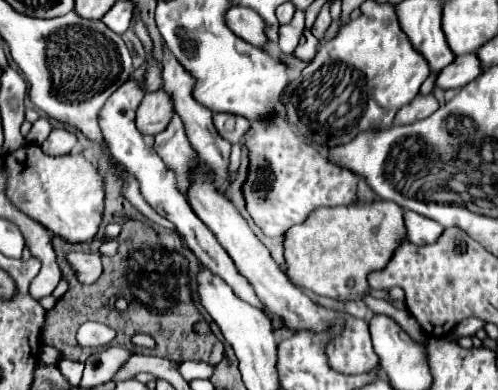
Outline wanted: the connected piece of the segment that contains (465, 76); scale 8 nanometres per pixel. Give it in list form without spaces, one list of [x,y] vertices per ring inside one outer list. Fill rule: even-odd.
[[[462,55],[456,57],[448,67],[444,67],[436,77],[436,87],[442,89],[458,89],[476,79],[482,73],[476,55]]]

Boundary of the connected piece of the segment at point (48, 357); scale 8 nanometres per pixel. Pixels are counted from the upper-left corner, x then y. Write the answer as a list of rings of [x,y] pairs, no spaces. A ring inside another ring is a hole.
[[[43,346],[39,359],[44,363],[50,363],[50,365],[56,365],[61,359],[59,352],[56,348],[50,346]]]

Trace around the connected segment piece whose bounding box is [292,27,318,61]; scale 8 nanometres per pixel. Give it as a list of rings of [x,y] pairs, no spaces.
[[[304,28],[304,36],[306,37],[306,43],[304,45],[298,45],[296,51],[292,53],[294,57],[302,59],[302,61],[310,61],[314,55],[316,55],[316,49],[318,49],[318,39],[312,35],[308,28]]]

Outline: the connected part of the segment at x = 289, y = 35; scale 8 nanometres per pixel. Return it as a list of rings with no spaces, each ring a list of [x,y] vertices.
[[[296,11],[288,25],[280,25],[280,49],[282,49],[282,53],[290,55],[294,51],[300,35],[302,35],[302,27],[304,27],[304,13],[302,11]]]

